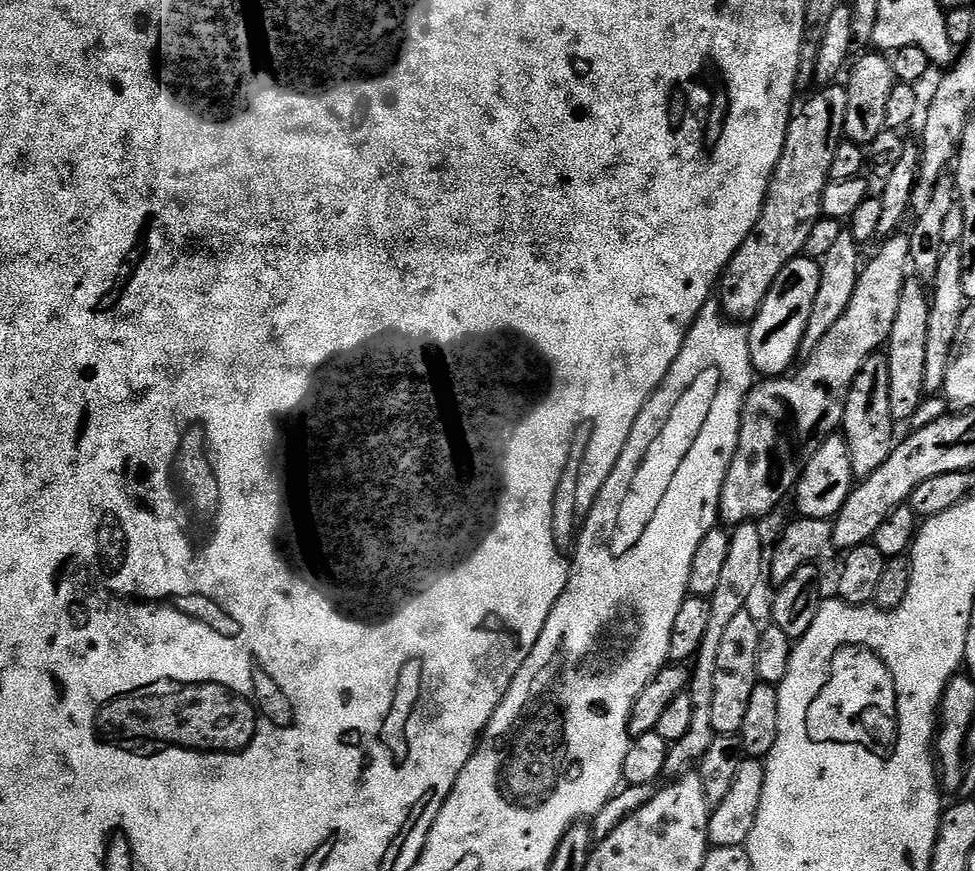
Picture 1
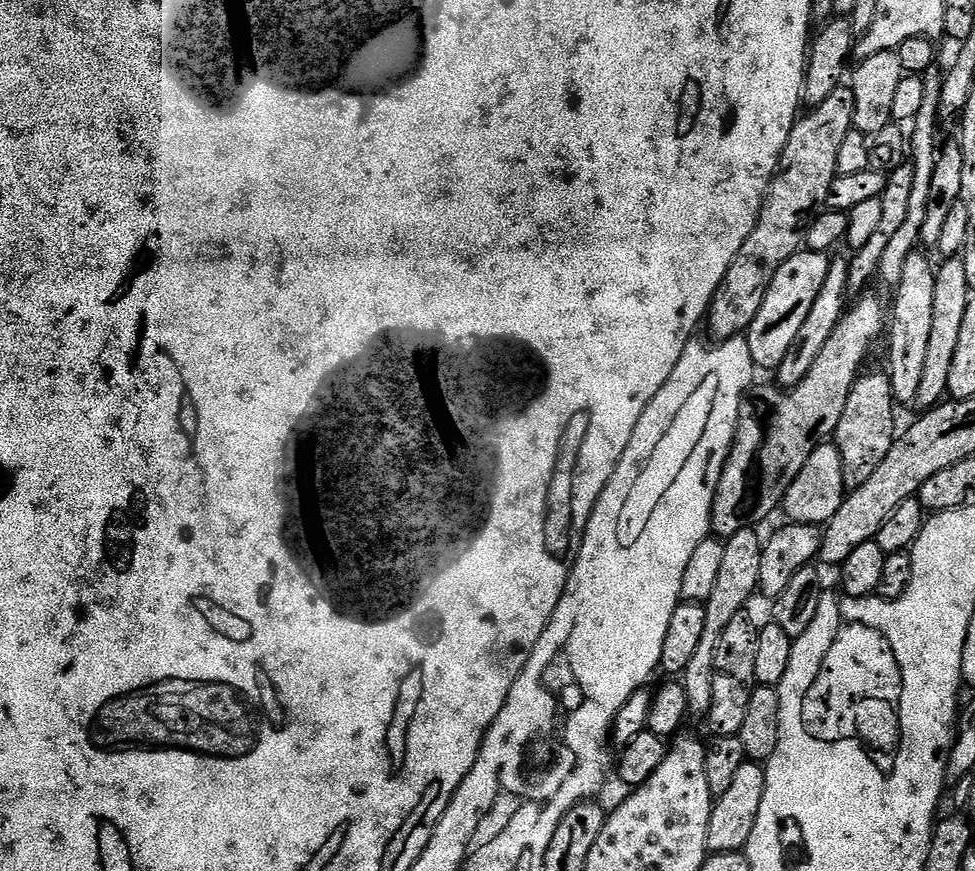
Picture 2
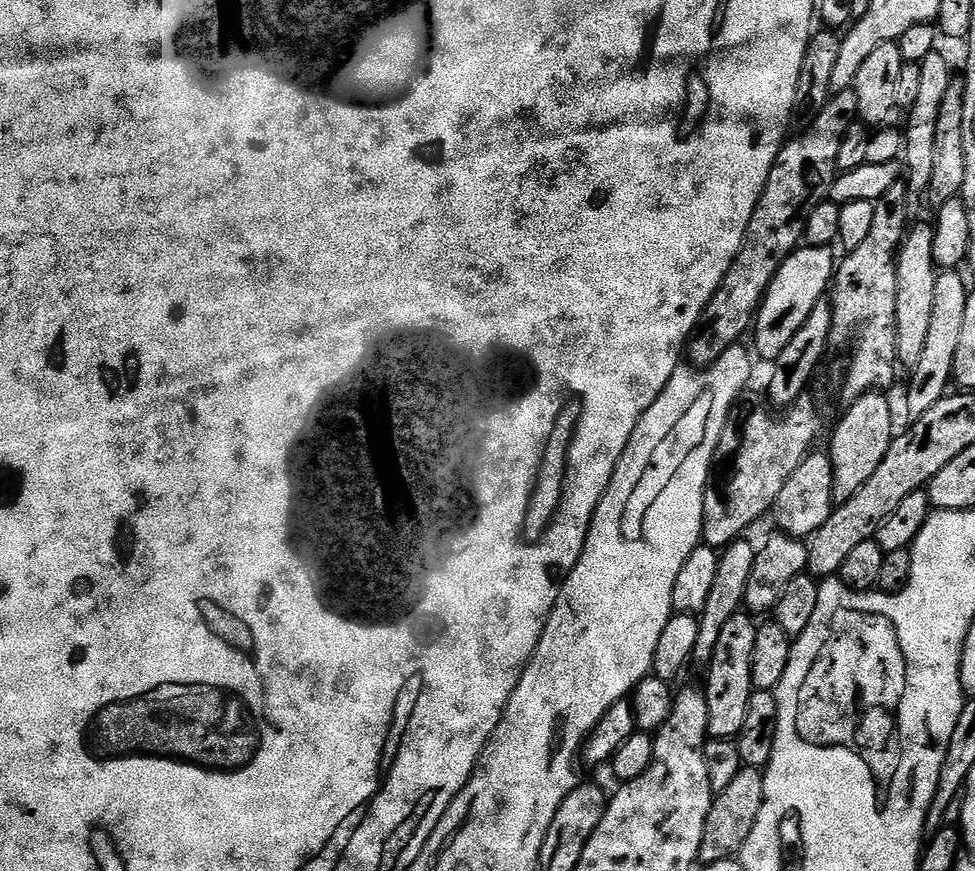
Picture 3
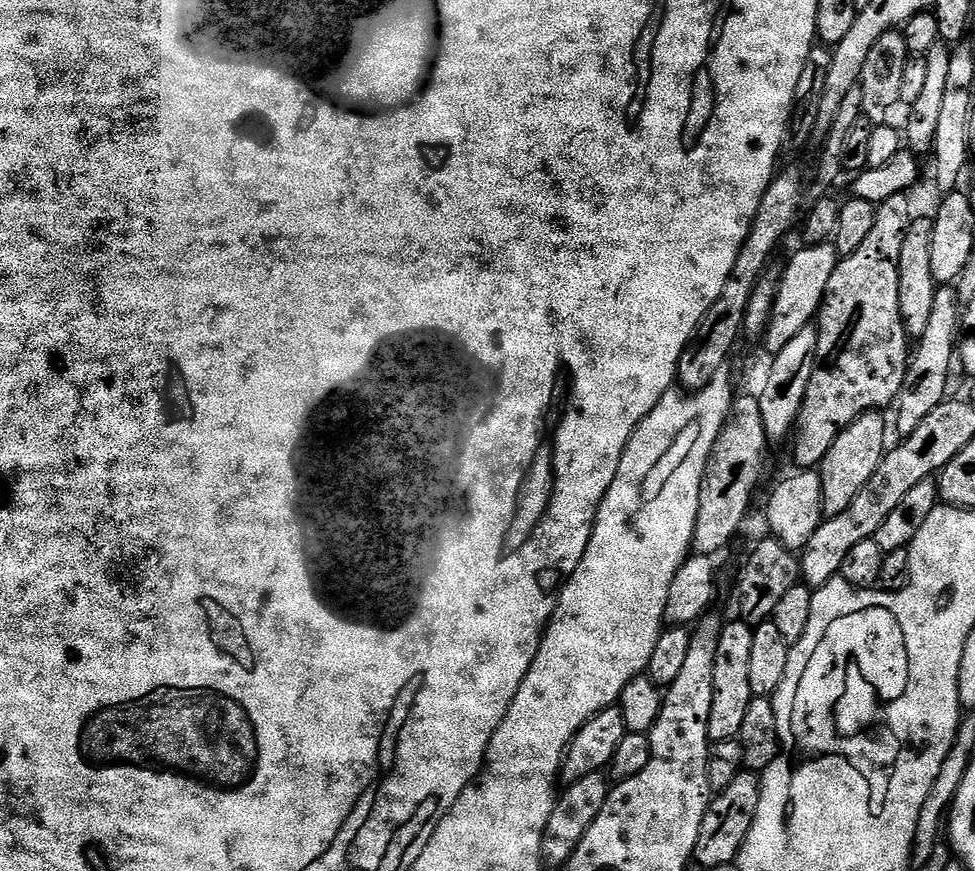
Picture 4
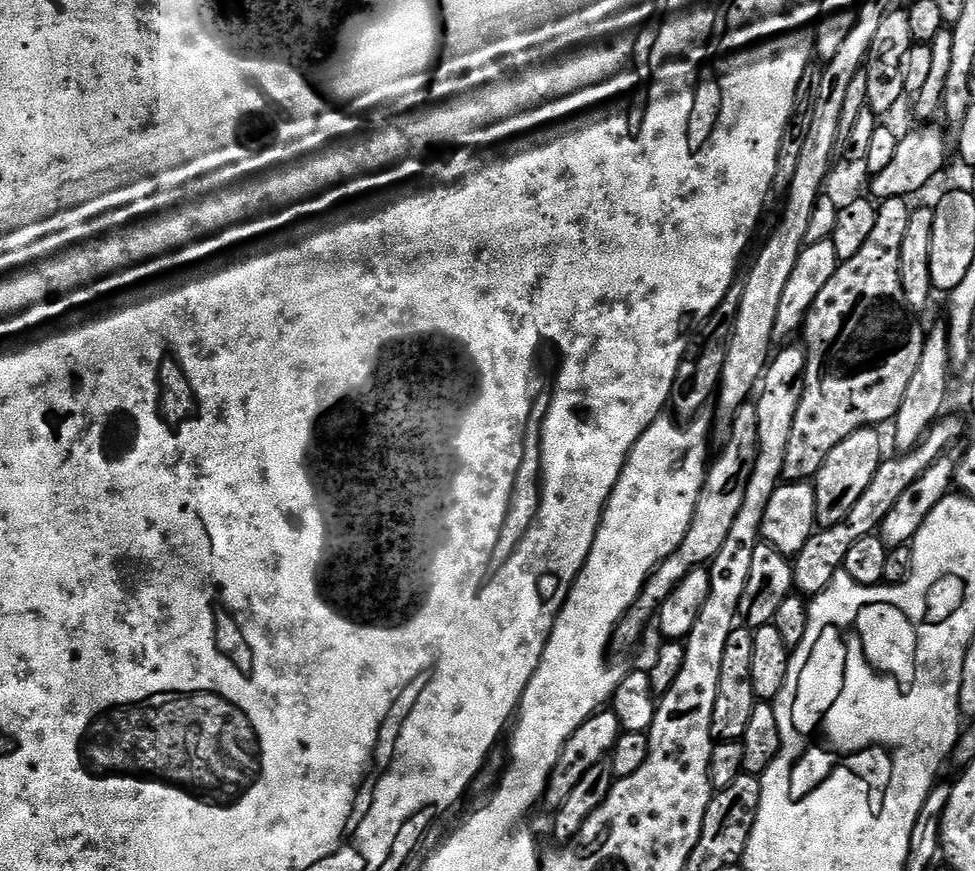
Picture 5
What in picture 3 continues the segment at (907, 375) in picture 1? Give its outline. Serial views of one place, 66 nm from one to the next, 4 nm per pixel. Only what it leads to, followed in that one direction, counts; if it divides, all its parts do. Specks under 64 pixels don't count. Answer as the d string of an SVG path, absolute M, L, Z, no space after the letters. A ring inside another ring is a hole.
M913 223L904 234L900 243L900 251L896 254L896 329L898 330L898 346L896 359L905 369L918 366L922 359L922 350L926 347L926 337L930 331L930 317L934 310L934 282L938 269L934 262L935 227L931 223Z

